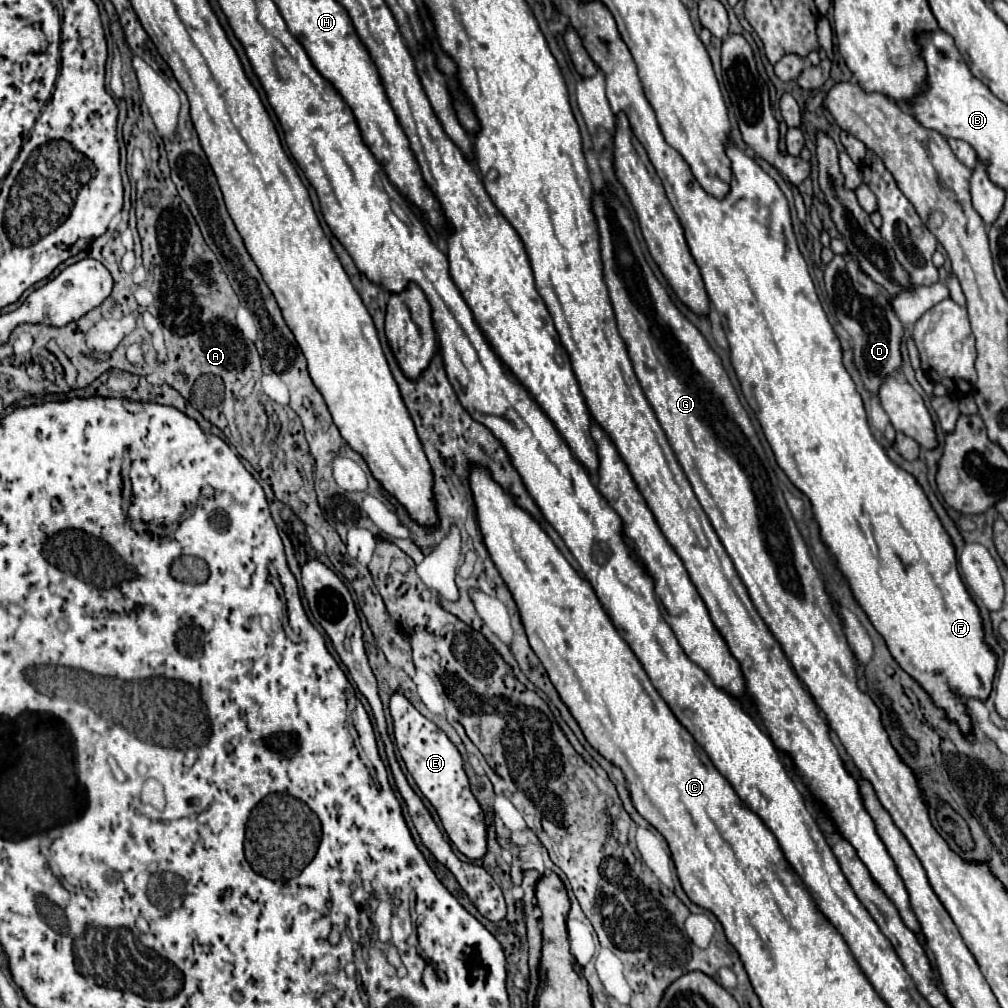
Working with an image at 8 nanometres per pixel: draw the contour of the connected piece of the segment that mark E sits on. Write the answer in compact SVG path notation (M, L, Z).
M392 694L390 698L390 714L394 722L394 738L400 750L400 756L418 784L420 792L430 800L434 810L440 816L440 822L452 840L452 844L470 860L478 860L486 852L486 824L482 808L470 792L468 776L462 768L462 758L456 746L448 740L448 736L424 718L402 694Z

